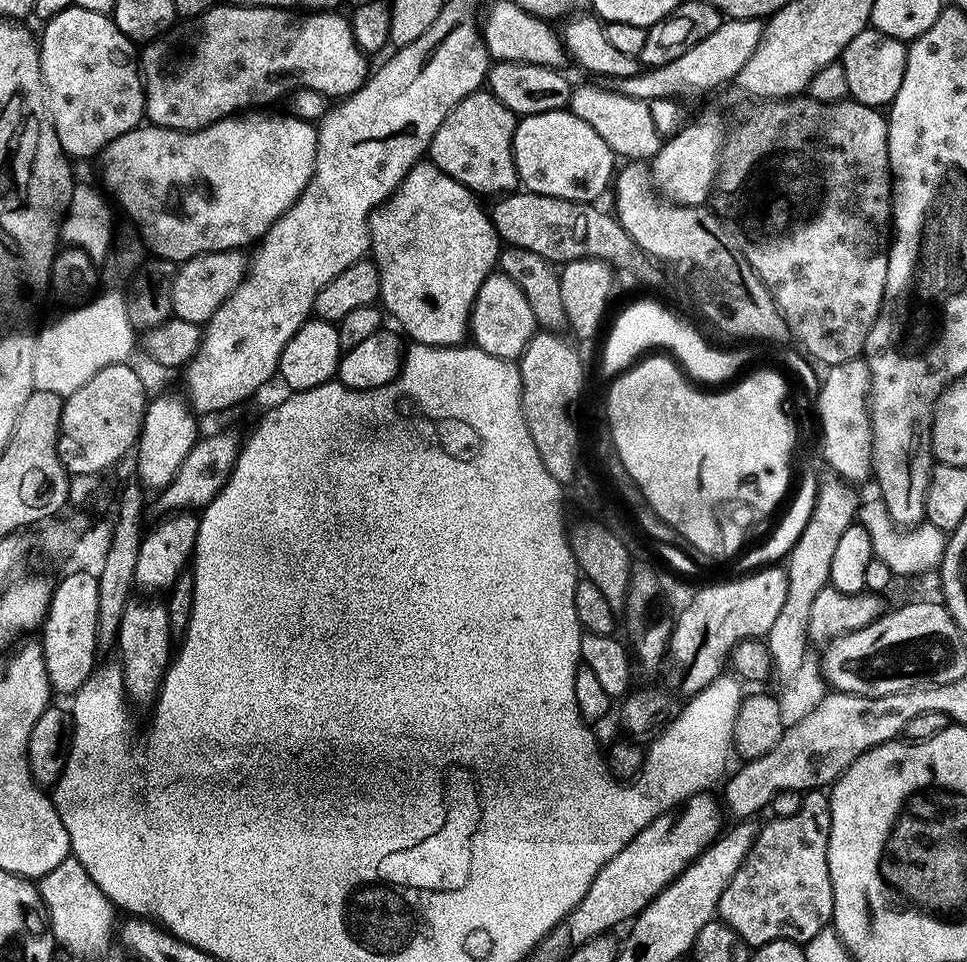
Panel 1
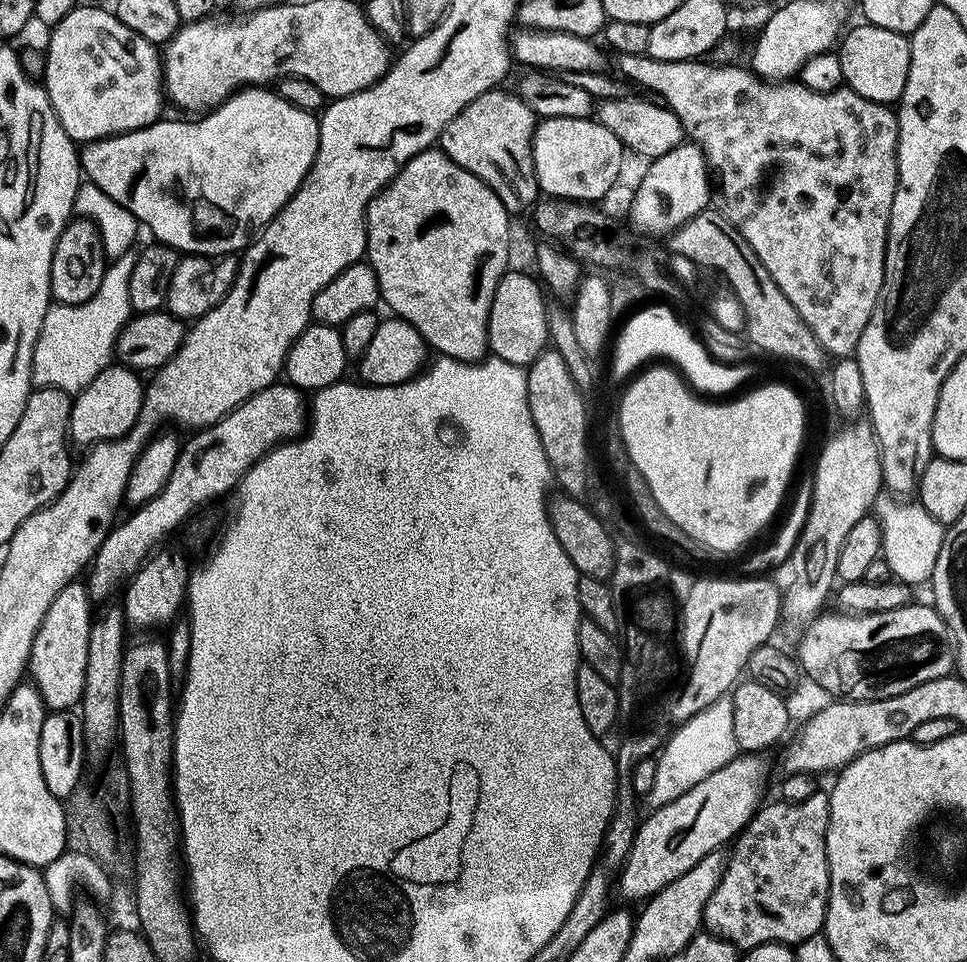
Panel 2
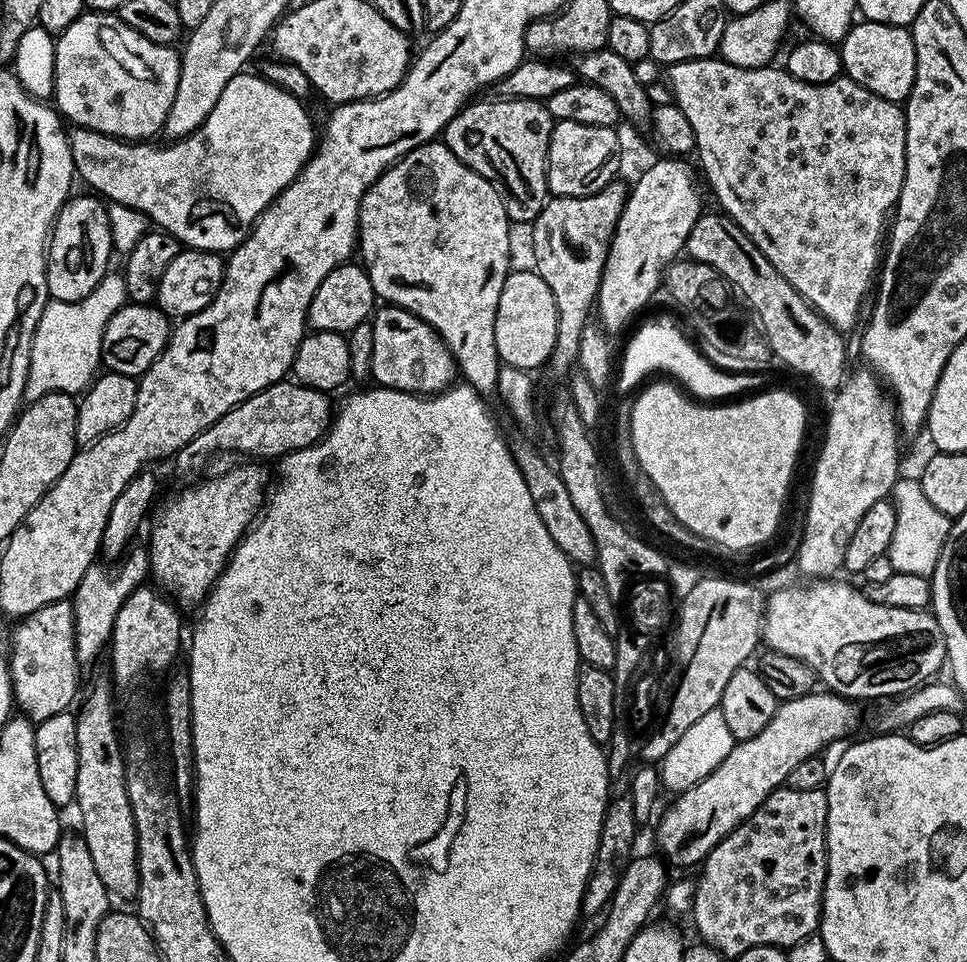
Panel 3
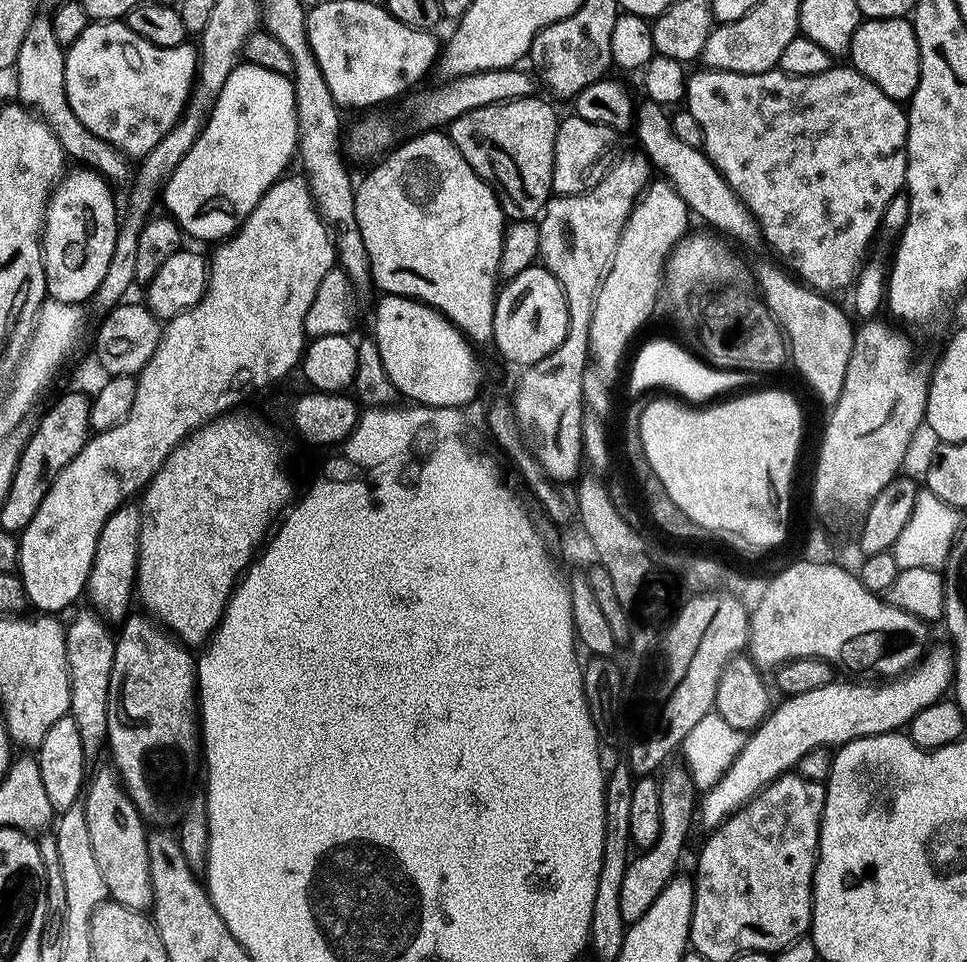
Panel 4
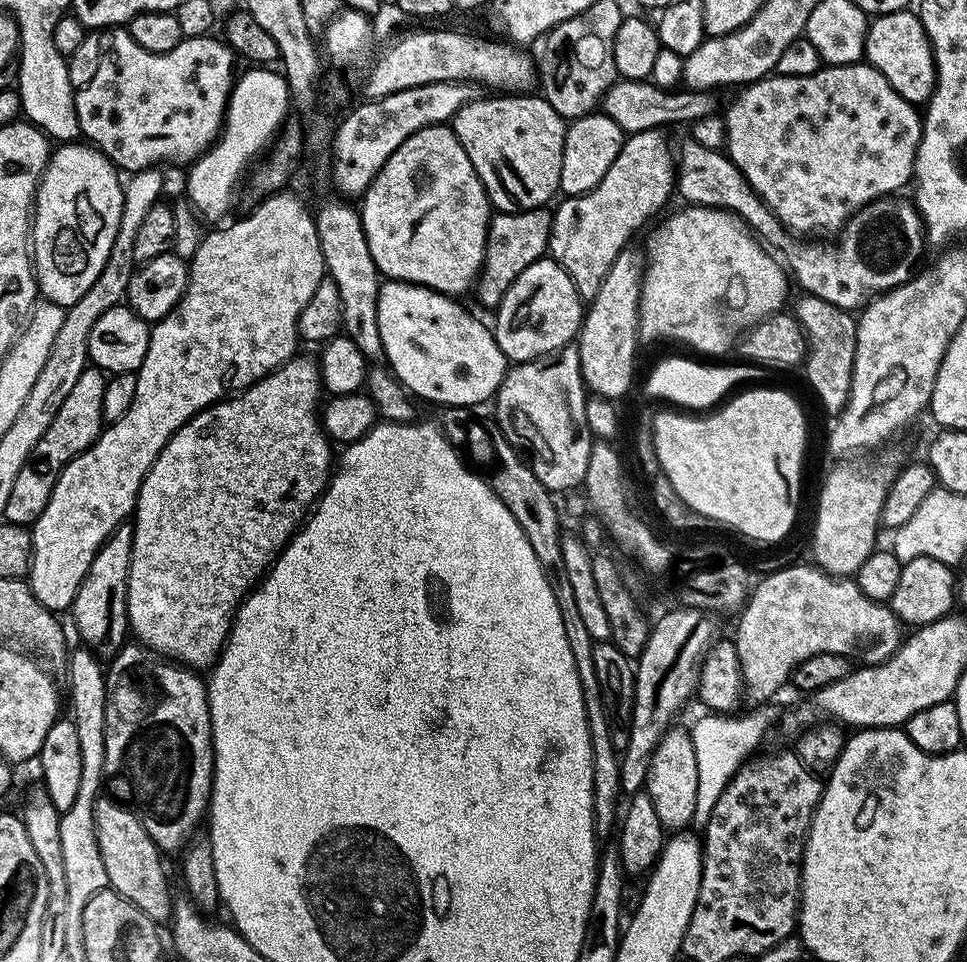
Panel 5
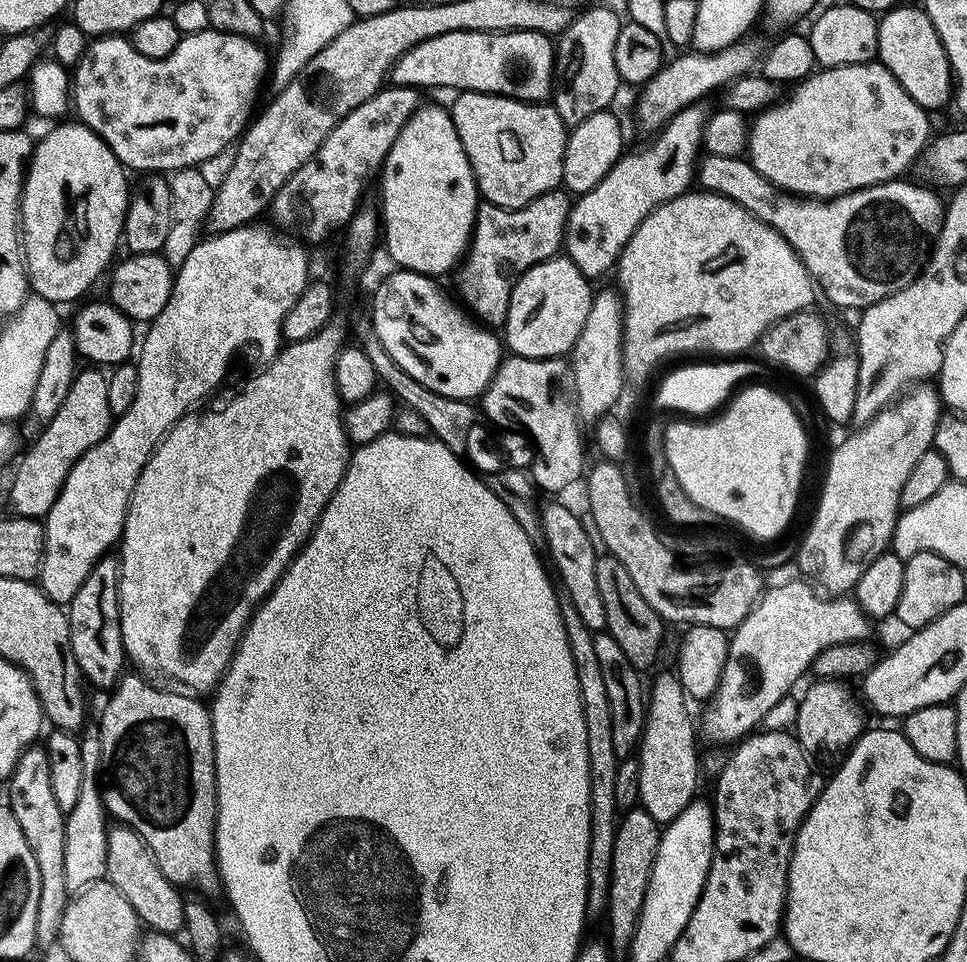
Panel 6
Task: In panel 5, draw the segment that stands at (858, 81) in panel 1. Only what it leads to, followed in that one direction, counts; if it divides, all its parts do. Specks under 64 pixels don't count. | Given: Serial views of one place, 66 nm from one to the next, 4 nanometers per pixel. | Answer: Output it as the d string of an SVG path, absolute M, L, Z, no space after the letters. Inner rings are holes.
M915 11L891 12L875 17L868 25L868 37L864 43L867 63L876 68L911 104L923 105L932 96L936 85L936 63L926 30Z

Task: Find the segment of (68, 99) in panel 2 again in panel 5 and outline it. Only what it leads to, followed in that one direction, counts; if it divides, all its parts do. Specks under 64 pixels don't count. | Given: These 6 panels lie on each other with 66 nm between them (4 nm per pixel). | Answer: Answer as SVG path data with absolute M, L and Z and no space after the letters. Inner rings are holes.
M123 27L89 31L85 35L82 46L78 46L78 50L74 50L74 54L68 60L70 82L73 86L74 106L77 107L81 133L95 147L99 148L116 165L117 169L123 170L128 174L141 172L144 168L163 165L163 160L195 161L197 157L200 157L212 147L224 127L225 112L228 108L228 99L234 83L232 67L235 66L236 60L238 61L237 53L229 48L223 39L215 40L214 37L215 35L212 34L190 36L185 38L178 46L174 46L174 50L170 50L166 54L154 54L150 50L142 50L142 46L138 46L138 42L134 42L132 35Z

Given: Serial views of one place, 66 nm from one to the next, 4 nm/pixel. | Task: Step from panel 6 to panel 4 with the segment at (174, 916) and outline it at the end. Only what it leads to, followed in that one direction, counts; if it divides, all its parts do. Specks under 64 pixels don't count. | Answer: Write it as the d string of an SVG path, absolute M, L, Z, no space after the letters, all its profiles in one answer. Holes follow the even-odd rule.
M105 766L87 777L82 807L86 814L86 830L90 830L90 846L94 850L94 859L98 861L98 870L106 881L109 897L139 912L151 909L152 883L150 858L146 854L146 821L128 797L115 768Z

